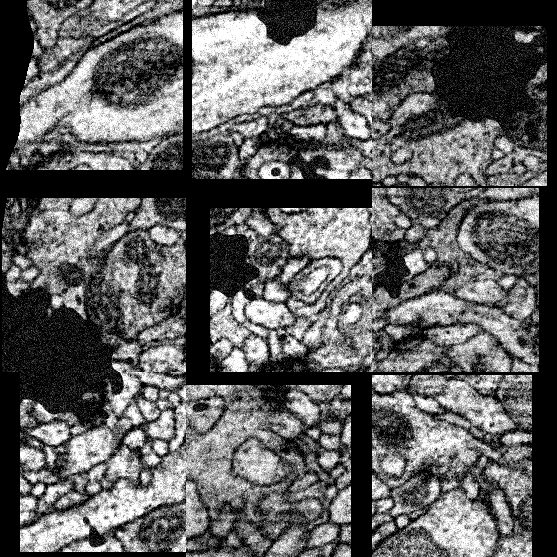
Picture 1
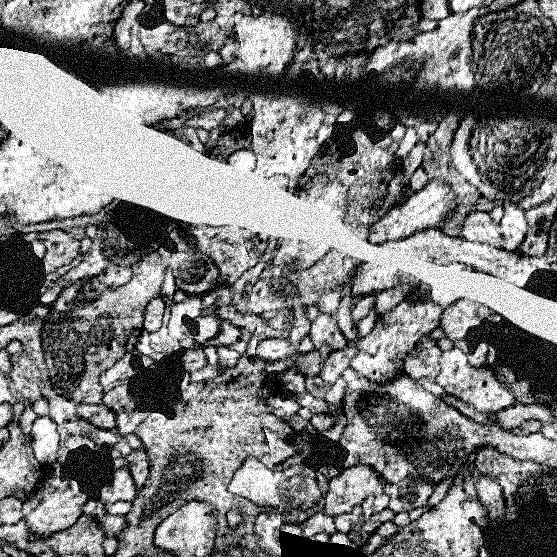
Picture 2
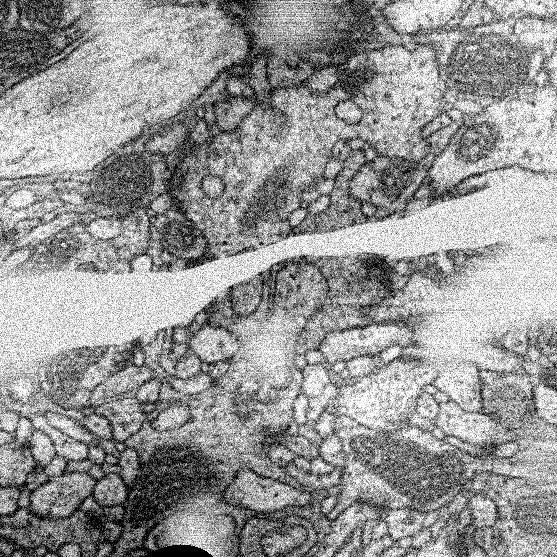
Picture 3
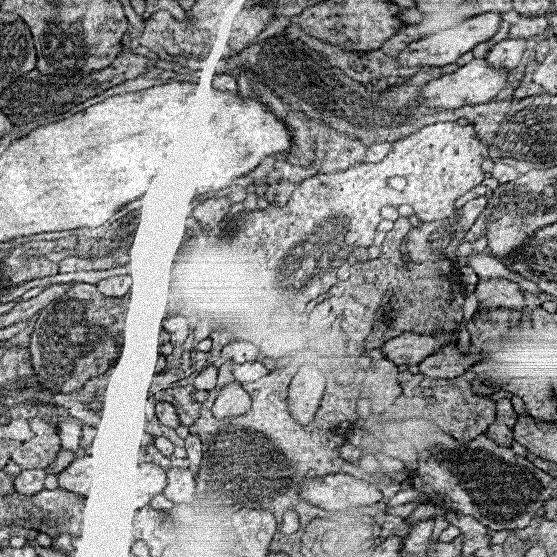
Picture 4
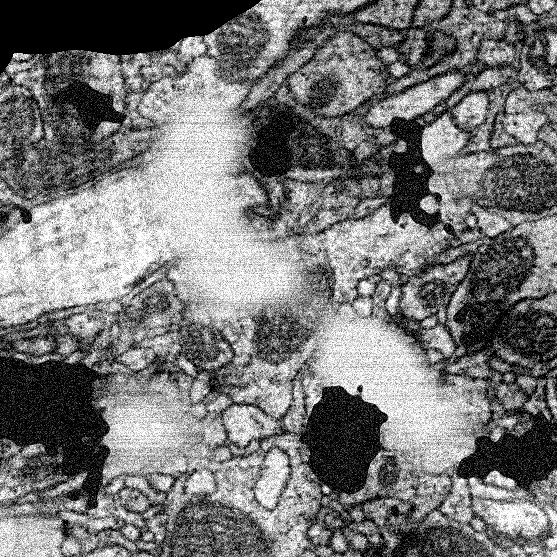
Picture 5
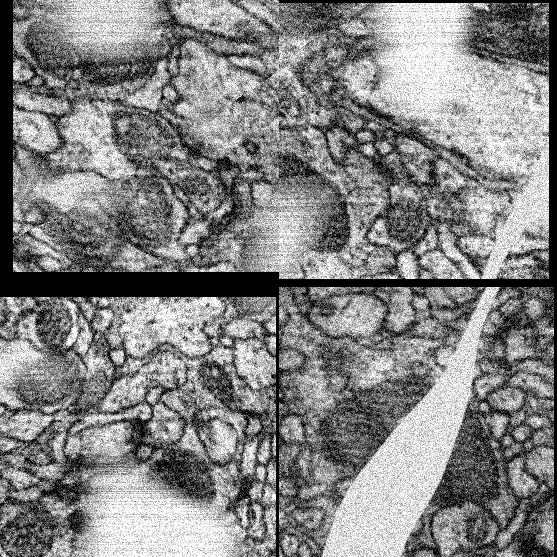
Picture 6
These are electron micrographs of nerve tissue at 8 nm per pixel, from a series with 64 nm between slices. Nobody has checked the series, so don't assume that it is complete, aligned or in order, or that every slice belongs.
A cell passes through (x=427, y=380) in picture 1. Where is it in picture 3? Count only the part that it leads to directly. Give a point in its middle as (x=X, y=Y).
(x=428, y=408)

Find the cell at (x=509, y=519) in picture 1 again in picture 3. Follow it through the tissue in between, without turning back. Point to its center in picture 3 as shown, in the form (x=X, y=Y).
(x=484, y=512)

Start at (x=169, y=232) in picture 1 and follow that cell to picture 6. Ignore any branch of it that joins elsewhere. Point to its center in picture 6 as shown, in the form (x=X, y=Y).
(x=482, y=246)

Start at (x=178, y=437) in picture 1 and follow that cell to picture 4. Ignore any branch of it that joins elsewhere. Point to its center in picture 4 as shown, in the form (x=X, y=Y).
(x=193, y=445)

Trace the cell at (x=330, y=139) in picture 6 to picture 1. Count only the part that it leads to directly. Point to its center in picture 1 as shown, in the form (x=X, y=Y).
(x=318, y=115)

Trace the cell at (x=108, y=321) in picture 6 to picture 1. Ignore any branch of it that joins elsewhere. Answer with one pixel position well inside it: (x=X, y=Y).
(x=485, y=293)

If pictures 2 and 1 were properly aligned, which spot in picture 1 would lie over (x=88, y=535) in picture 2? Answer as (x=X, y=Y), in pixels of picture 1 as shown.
(x=130, y=468)

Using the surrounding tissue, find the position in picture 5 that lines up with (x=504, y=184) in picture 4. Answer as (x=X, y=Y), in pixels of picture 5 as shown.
(x=496, y=237)

